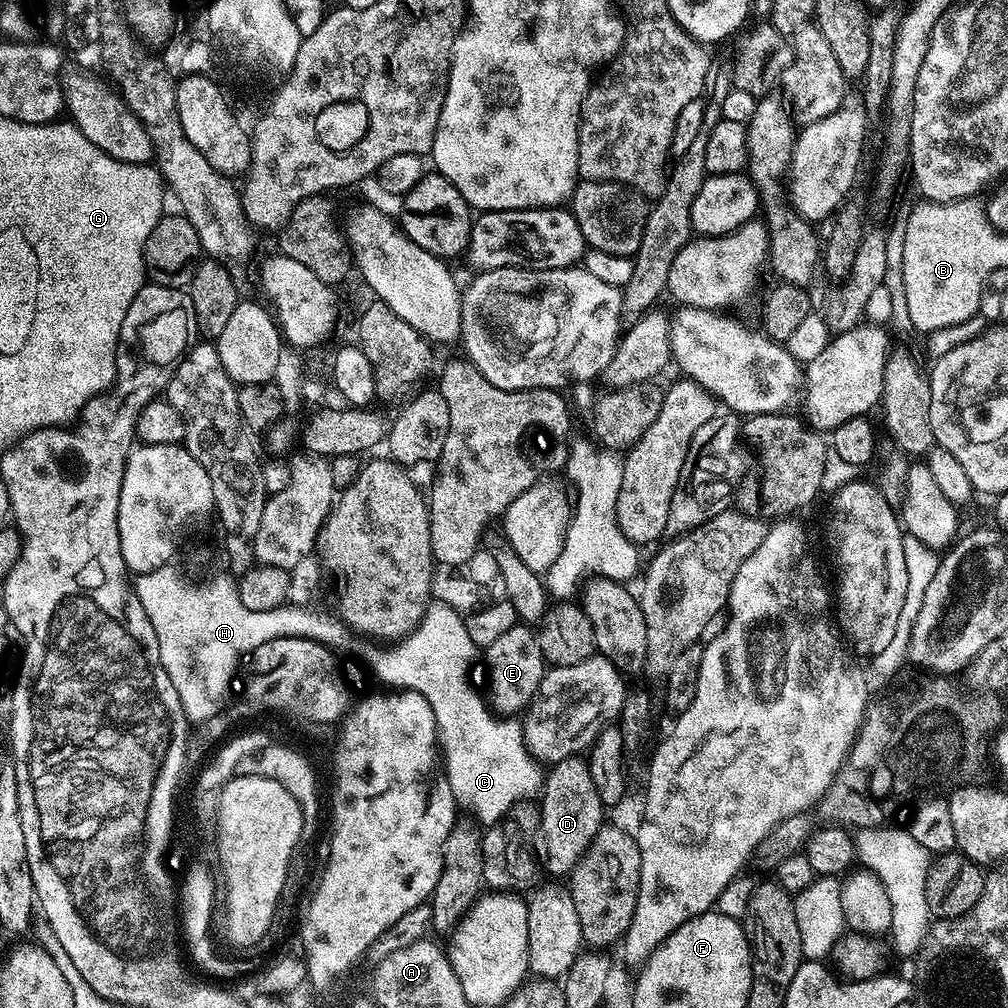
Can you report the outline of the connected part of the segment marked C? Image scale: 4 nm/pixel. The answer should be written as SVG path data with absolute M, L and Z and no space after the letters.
M429 603L424 609L423 620L403 640L391 645L390 655L384 656L384 660L372 660L371 664L376 664L376 668L371 675L389 689L417 692L426 698L426 702L430 702L438 729L438 744L442 749L442 763L457 805L466 804L481 825L496 826L509 815L513 805L524 797L531 797L528 796L531 792L541 791L542 768L524 744L521 721L501 718L489 711L485 697L481 693L479 696L475 686L468 681L472 663L478 660L478 647L470 640L464 619L448 604Z

